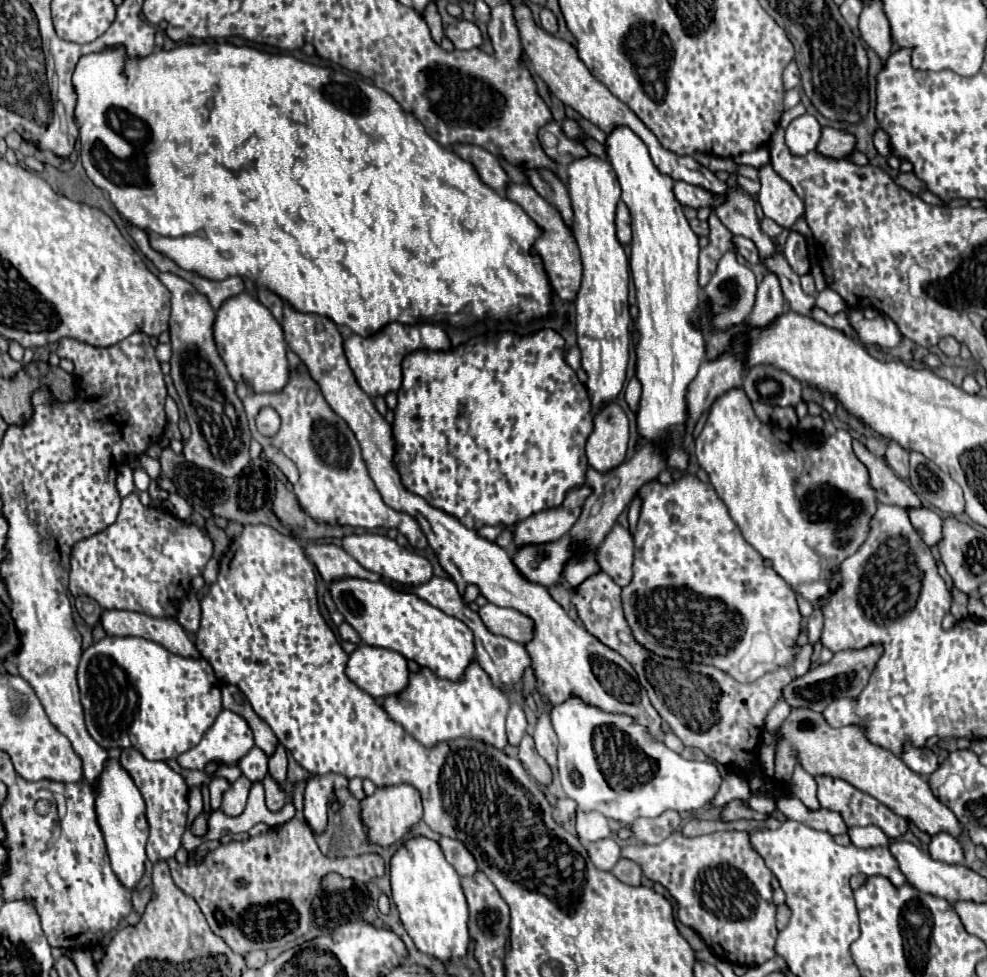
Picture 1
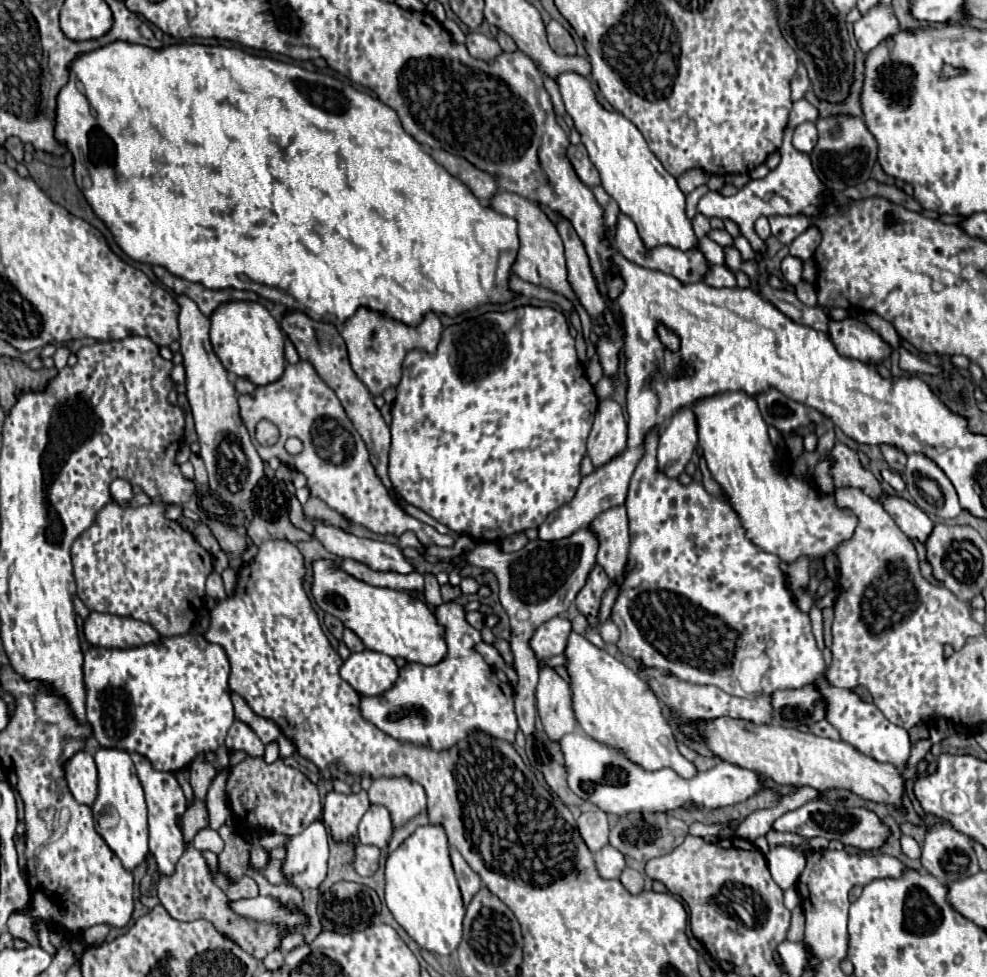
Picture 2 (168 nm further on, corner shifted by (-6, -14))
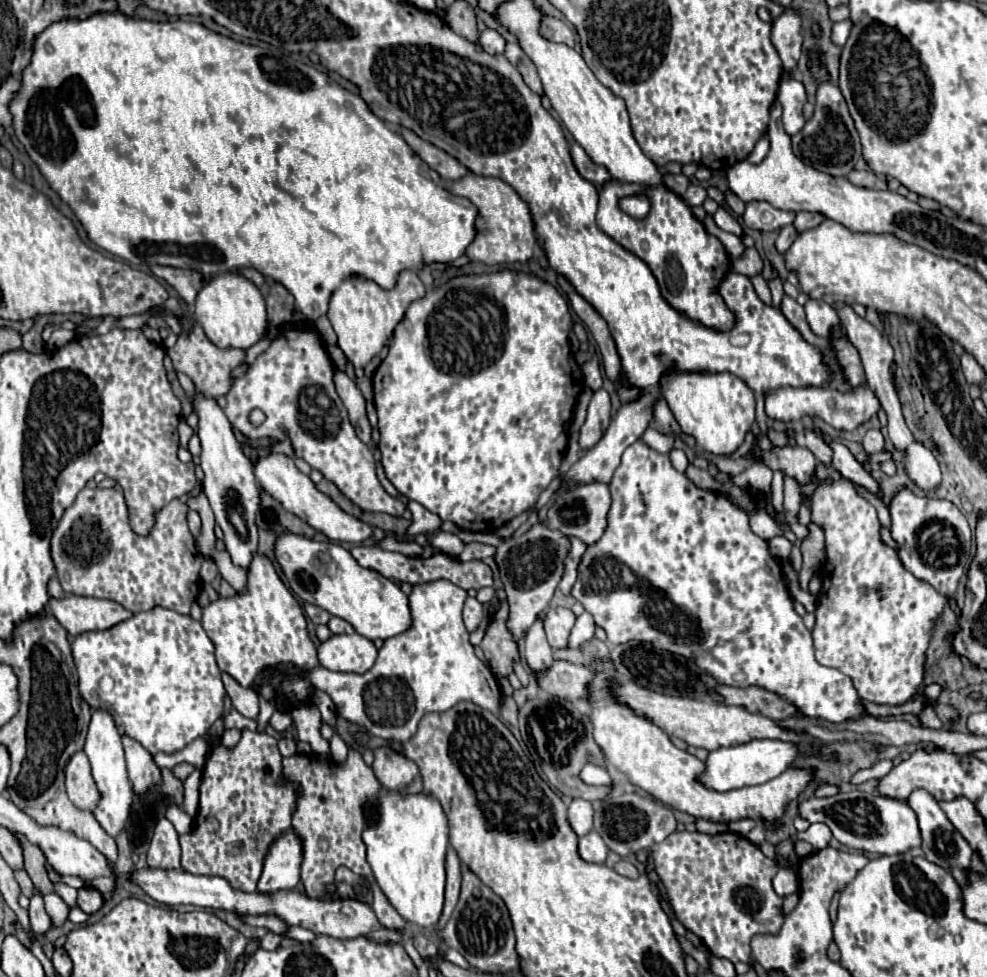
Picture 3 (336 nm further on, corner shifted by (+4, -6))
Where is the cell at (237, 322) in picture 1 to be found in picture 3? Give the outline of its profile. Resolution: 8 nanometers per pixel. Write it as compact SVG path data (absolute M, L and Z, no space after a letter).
M225 272L221 276L211 278L197 294L195 300L195 320L203 326L207 338L221 348L243 348L247 350L259 338L263 338L267 330L267 312L265 300L259 288L235 272Z

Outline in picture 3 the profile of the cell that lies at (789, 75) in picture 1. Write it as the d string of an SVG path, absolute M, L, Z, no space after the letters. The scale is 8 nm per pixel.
M785 8L783 14L773 22L773 28L771 28L771 42L781 56L783 68L789 72L795 70L797 60L801 56L801 44L803 44L801 22L803 20L797 10Z

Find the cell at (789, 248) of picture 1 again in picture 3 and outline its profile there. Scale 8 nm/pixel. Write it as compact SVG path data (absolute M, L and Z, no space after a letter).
M799 212L795 218L795 226L799 232L803 232L803 230L819 226L823 220L825 220L825 216L819 212Z

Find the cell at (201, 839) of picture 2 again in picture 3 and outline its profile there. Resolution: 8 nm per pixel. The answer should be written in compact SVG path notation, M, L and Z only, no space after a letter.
M169 806L167 810L167 820L175 826L177 834L187 834L193 828L193 818L189 814L185 814L179 806Z

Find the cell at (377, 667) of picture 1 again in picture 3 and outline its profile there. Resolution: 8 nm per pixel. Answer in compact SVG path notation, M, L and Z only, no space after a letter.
M357 632L333 634L317 646L317 658L327 670L363 674L377 660L377 648L371 640Z

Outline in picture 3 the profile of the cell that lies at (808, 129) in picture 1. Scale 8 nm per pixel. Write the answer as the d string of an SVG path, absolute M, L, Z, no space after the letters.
M793 78L781 80L777 98L783 106L783 116L781 116L783 128L789 136L793 136L805 124L805 118L803 118L803 104L807 102L805 86L799 80L793 80Z

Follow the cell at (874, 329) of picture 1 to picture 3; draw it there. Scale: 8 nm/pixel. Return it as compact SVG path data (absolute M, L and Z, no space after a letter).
M807 300L803 310L805 310L805 318L811 330L823 338L829 338L829 328L841 324L841 320L837 318L837 312L827 302Z

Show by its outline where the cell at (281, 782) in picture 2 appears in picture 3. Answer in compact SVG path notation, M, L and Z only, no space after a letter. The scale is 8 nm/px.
M243 730L241 740L233 748L225 748L221 740L211 742L209 756L203 766L203 778L199 786L199 812L193 822L193 830L179 838L181 842L181 866L191 874L221 876L231 888L241 892L255 892L257 880L263 870L263 860L269 846L289 830L289 814L293 814L293 802L297 800L293 784L279 784L281 754L277 740L267 732Z

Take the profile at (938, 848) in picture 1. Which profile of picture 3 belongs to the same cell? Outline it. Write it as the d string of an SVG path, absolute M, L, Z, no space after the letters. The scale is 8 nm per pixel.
M917 788L909 794L907 798L907 804L917 812L917 818L919 818L919 828L921 828L921 838L923 838L923 852L925 852L925 858L947 868L947 870L953 870L955 866L961 866L961 868L969 868L969 862L971 862L971 846L969 842L957 832L957 828L949 822L949 818L945 816L945 812L939 808L937 800L923 788Z

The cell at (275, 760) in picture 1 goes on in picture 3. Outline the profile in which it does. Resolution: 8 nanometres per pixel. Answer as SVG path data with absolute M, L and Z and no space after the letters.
M277 710L277 712L271 716L271 726L273 726L275 730L279 730L279 732L291 730L291 716Z

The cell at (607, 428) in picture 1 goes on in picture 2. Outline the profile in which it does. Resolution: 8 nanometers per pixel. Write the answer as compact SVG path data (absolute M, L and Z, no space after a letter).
M611 398L599 402L593 430L587 440L587 456L591 458L595 468L605 466L627 450L627 433L623 408Z

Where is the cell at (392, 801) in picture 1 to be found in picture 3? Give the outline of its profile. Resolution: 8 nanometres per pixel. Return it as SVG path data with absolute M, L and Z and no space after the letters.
M389 746L375 750L373 772L385 790L401 790L411 784L411 780L419 774L419 768L413 760L405 758L401 752L395 752Z

